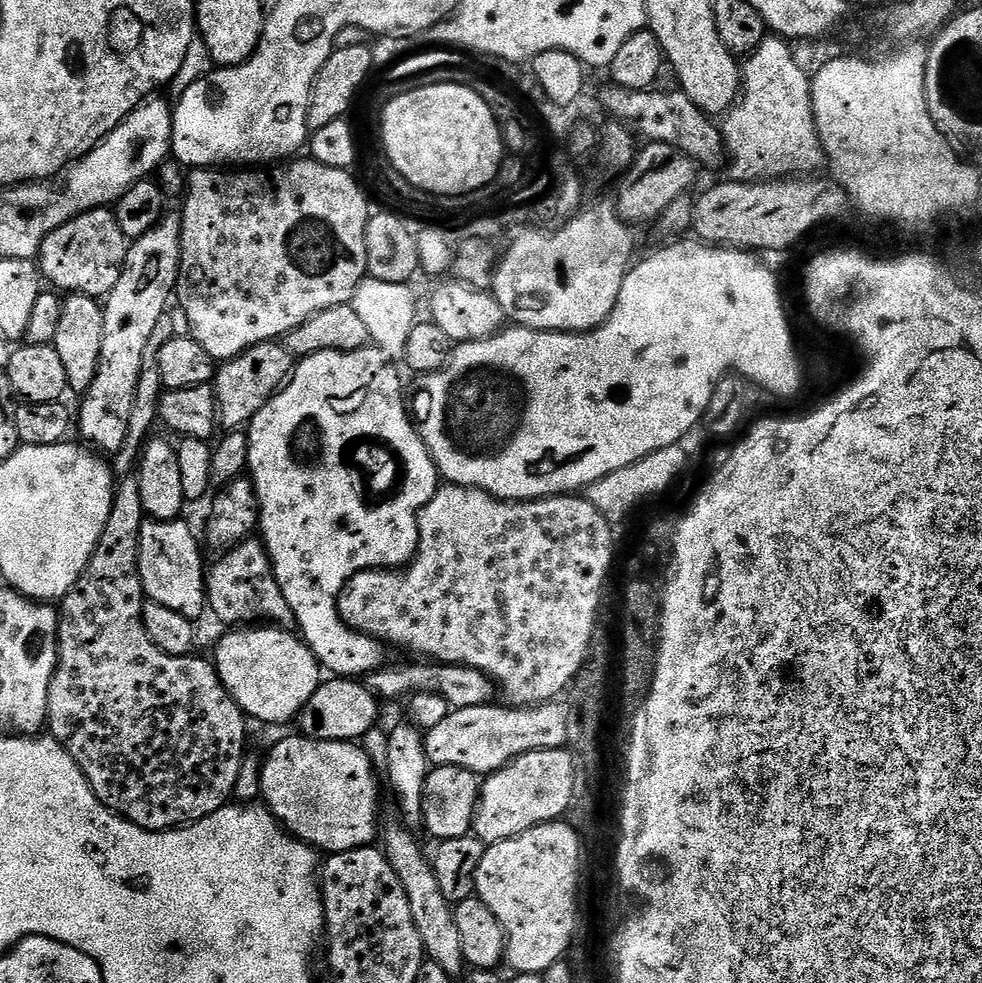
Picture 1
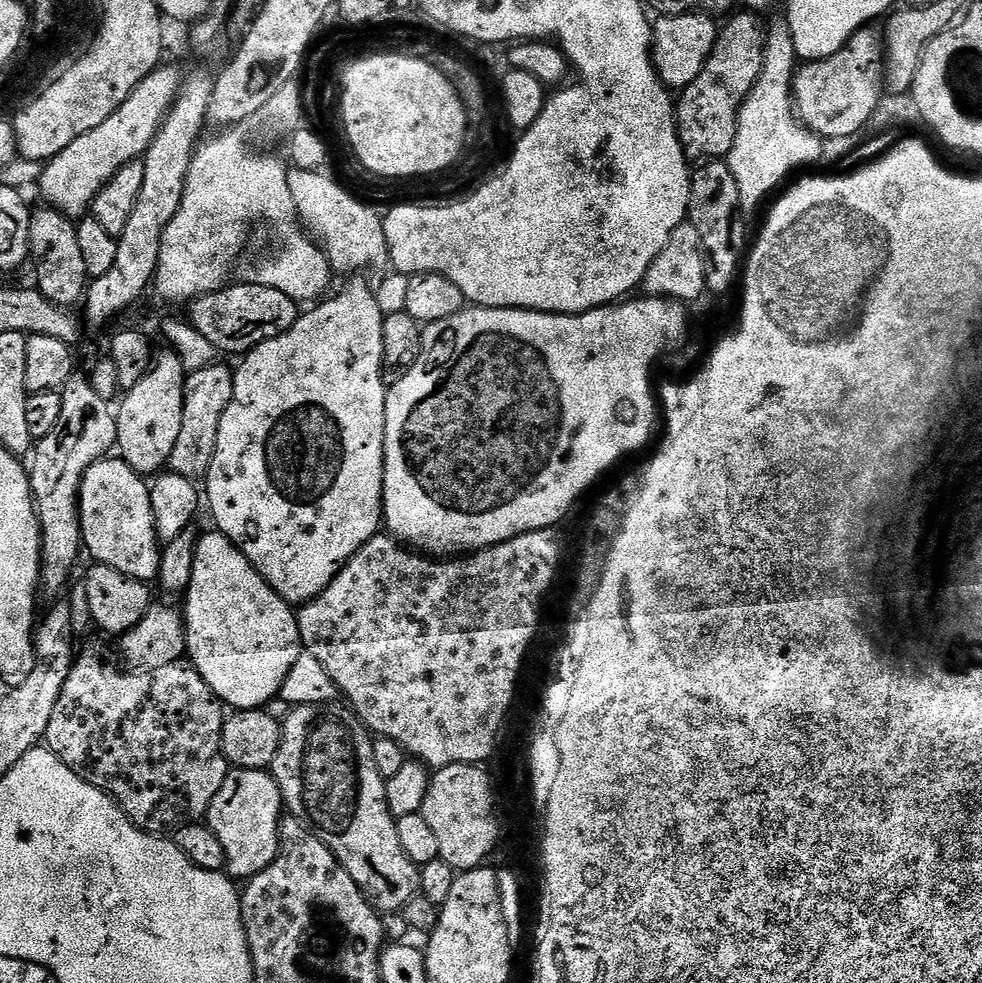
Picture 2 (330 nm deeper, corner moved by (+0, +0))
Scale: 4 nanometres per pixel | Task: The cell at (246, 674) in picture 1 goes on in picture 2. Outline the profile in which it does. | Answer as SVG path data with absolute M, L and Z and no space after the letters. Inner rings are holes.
M211 530L199 537L196 542L196 549L192 552L192 577L188 583L188 591L186 599L188 601L182 604L182 615L184 618L184 630L188 638L188 646L186 649L187 659L193 668L198 670L198 674L202 674L202 678L210 686L210 690L232 710L260 710L271 700L275 701L279 697L282 690L282 682L286 680L286 674L290 674L290 666L294 666L294 662L298 662L302 651L300 643L300 631L298 630L298 622L296 621L297 613L294 611L293 605L288 604L284 599L265 582L262 577L256 573L256 568L252 563L240 553L240 549L233 544L232 539L225 536L219 530Z

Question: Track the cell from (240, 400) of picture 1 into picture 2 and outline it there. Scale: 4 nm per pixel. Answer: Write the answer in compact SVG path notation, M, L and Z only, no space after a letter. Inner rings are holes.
M213 362L202 370L187 373L184 381L182 430L178 433L178 442L174 442L167 467L174 474L193 482L203 481L207 477L218 442L218 426L226 406L232 401L233 369L220 363Z

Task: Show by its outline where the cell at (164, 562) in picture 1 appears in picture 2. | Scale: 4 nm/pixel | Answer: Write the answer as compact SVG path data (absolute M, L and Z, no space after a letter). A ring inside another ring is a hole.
M105 458L90 466L80 482L78 505L80 510L80 535L87 555L97 564L105 564L135 580L152 582L160 574L161 541L156 538L153 514L150 510L149 485L145 477L119 458Z

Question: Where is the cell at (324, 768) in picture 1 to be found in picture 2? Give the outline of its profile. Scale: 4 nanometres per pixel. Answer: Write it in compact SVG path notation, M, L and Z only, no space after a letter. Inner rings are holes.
M262 768L229 771L222 790L218 790L214 802L210 802L206 825L222 844L226 872L233 881L247 882L274 862L280 849L280 822L284 811L284 799L271 771Z

